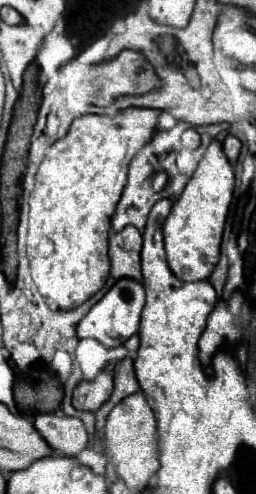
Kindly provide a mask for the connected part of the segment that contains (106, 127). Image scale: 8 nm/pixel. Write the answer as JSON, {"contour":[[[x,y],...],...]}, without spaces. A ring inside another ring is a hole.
{"contour":[[[128,106],[114,116],[78,116],[70,132],[46,150],[38,174],[26,180],[25,172],[16,230],[17,252],[20,257],[20,248],[26,250],[28,232],[32,278],[50,308],[70,310],[106,284],[110,274],[108,232],[112,212],[116,212],[122,196],[128,164],[154,138],[160,114],[162,110],[158,108]]]}

